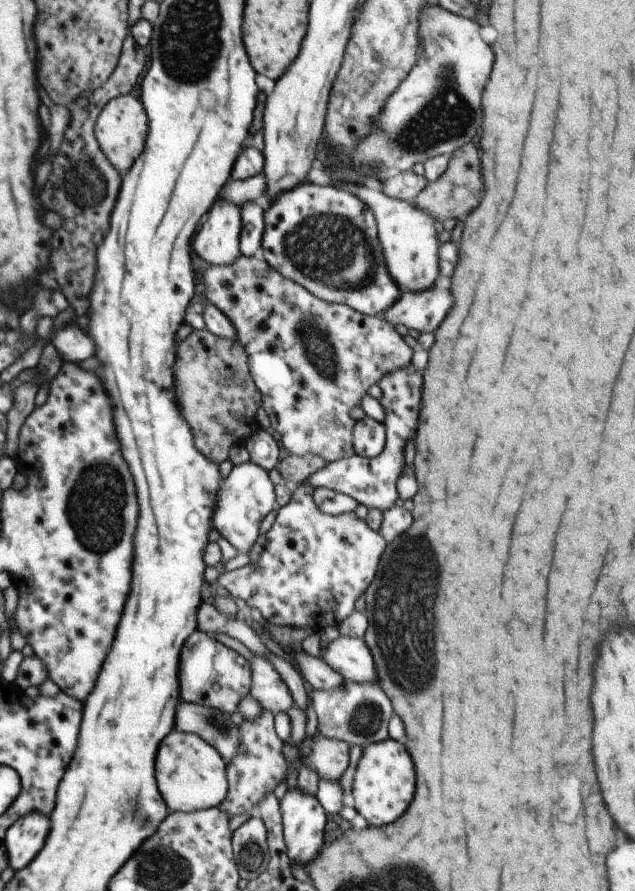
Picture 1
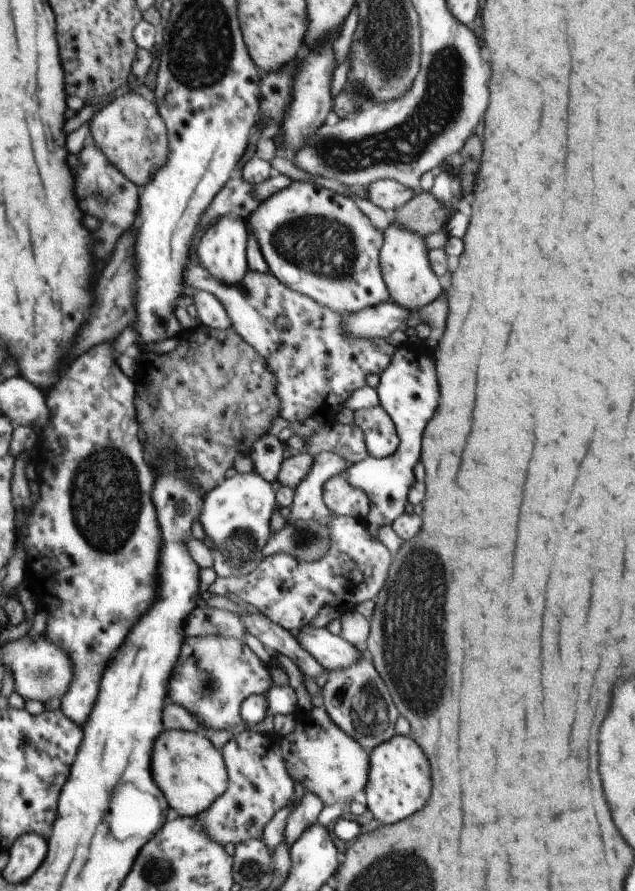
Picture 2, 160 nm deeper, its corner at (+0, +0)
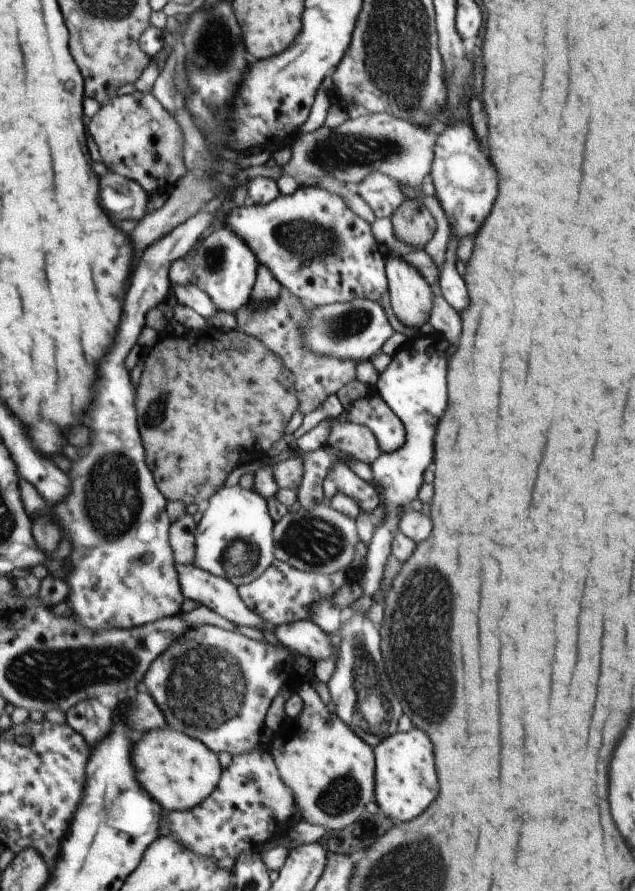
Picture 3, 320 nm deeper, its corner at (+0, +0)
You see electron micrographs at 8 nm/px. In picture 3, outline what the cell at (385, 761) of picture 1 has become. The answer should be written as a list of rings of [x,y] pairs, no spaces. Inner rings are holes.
[[[412,728],[410,732],[396,731],[374,748],[376,804],[394,820],[412,820],[420,816],[438,796],[438,776],[434,766],[434,750],[430,738]]]

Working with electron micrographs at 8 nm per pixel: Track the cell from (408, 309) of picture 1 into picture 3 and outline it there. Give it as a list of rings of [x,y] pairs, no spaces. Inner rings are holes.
[[[355,298],[350,302],[337,302],[329,305],[308,304],[309,319],[307,327],[302,329],[305,347],[319,357],[334,357],[355,363],[370,360],[375,353],[381,352],[382,345],[394,329],[386,317],[384,308],[378,301]]]

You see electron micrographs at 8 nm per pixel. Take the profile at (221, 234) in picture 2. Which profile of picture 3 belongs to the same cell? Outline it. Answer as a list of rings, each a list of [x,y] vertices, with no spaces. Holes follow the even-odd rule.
[[[228,227],[202,238],[191,264],[196,276],[195,285],[210,297],[218,311],[232,314],[239,311],[241,307],[246,307],[251,300],[259,266],[250,247]]]

